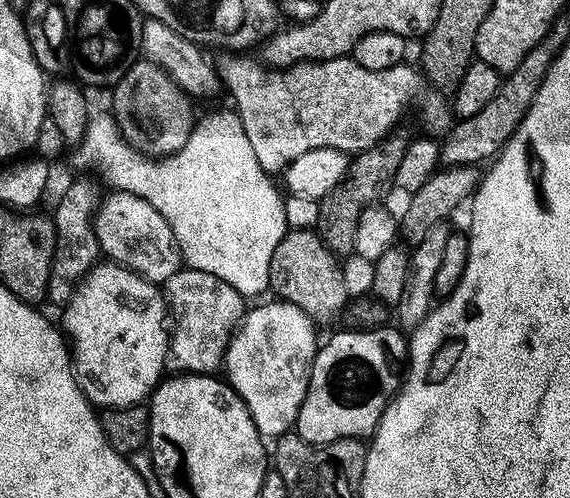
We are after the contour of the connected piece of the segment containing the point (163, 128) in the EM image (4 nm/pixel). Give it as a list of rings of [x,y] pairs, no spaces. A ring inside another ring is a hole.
[[[145,58],[135,60],[134,65],[124,74],[124,78],[120,78],[120,82],[113,85],[113,92],[114,112],[112,111],[112,116],[118,125],[121,139],[123,141],[126,139],[134,147],[131,149],[150,158],[161,158],[178,152],[184,146],[184,142],[188,142],[196,123],[194,108],[190,105],[191,97],[158,64]]]

